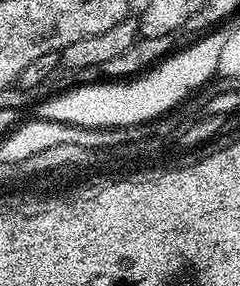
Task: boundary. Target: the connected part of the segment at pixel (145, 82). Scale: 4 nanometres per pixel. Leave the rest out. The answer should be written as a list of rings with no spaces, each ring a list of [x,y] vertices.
[[[192,41],[183,51],[172,53],[162,62],[130,80],[95,80],[90,84],[72,85],[72,90],[47,98],[37,110],[45,120],[61,120],[65,124],[118,128],[120,126],[149,123],[175,108],[174,97],[183,92],[198,91],[201,81],[201,44]]]

